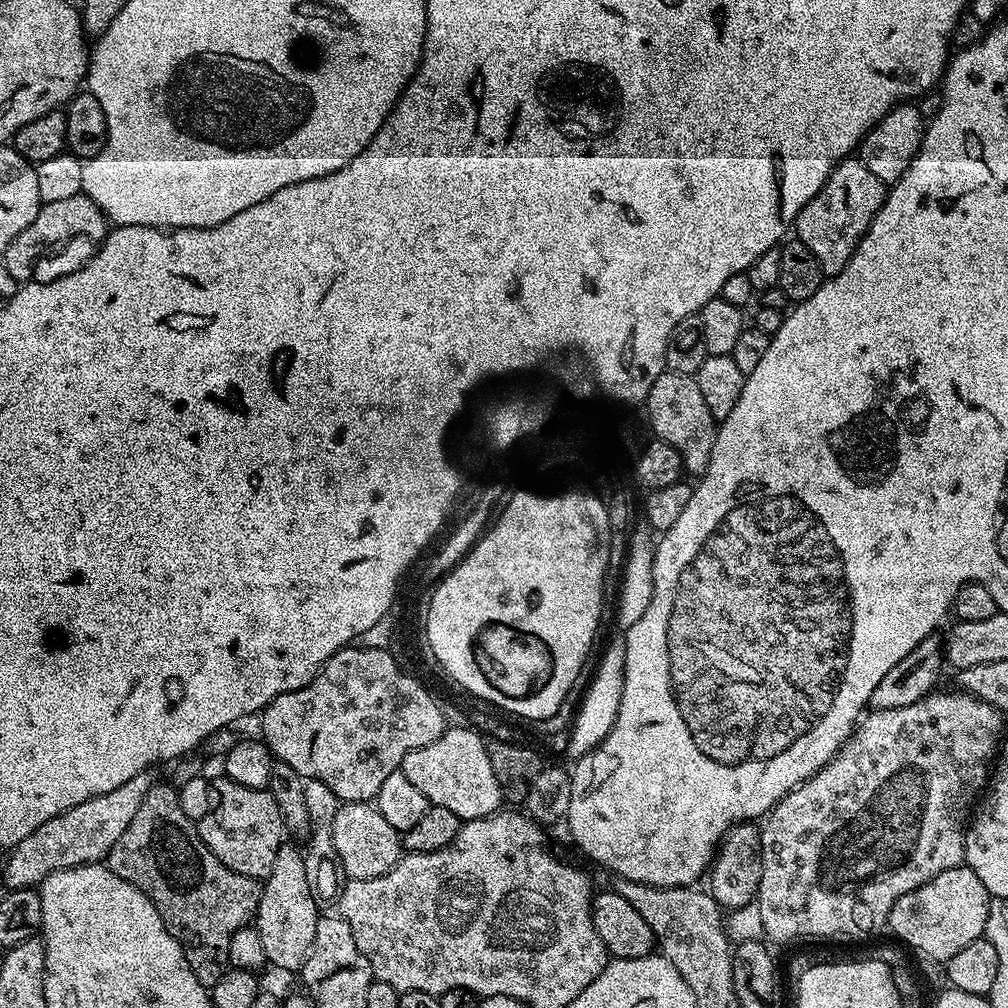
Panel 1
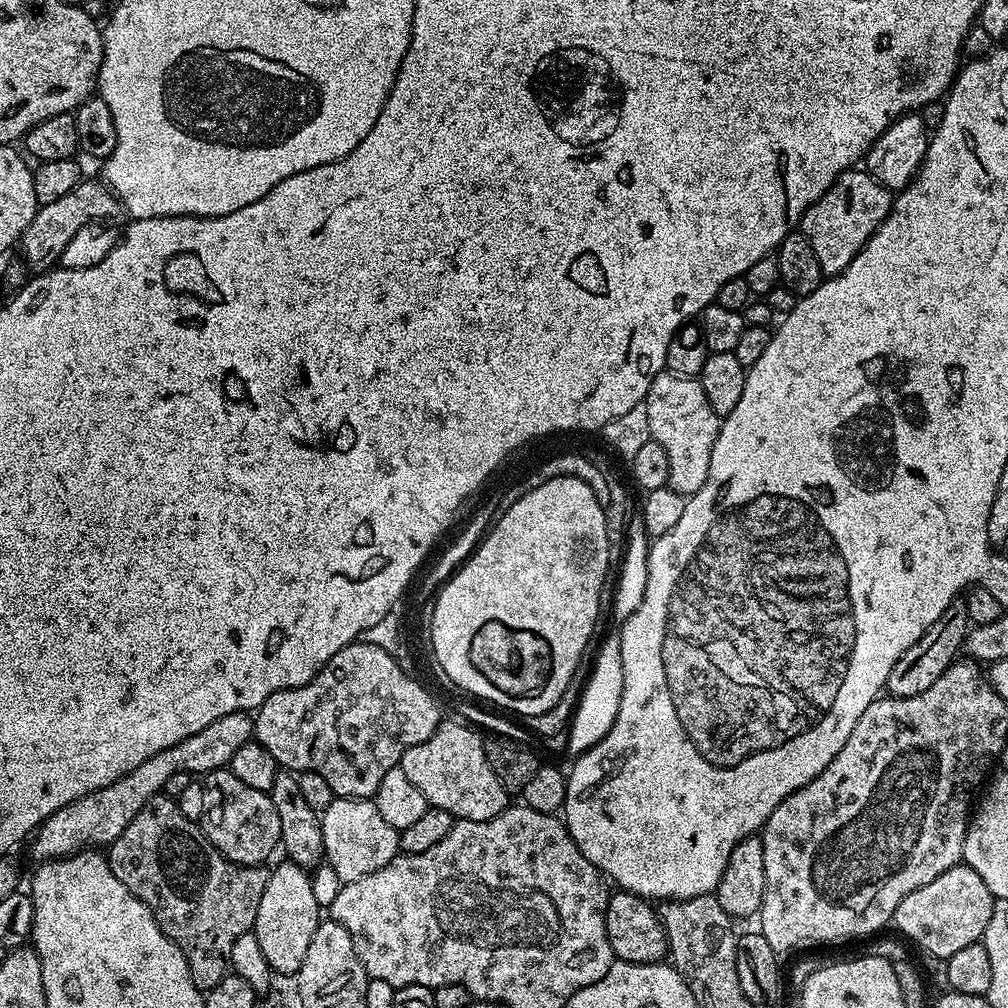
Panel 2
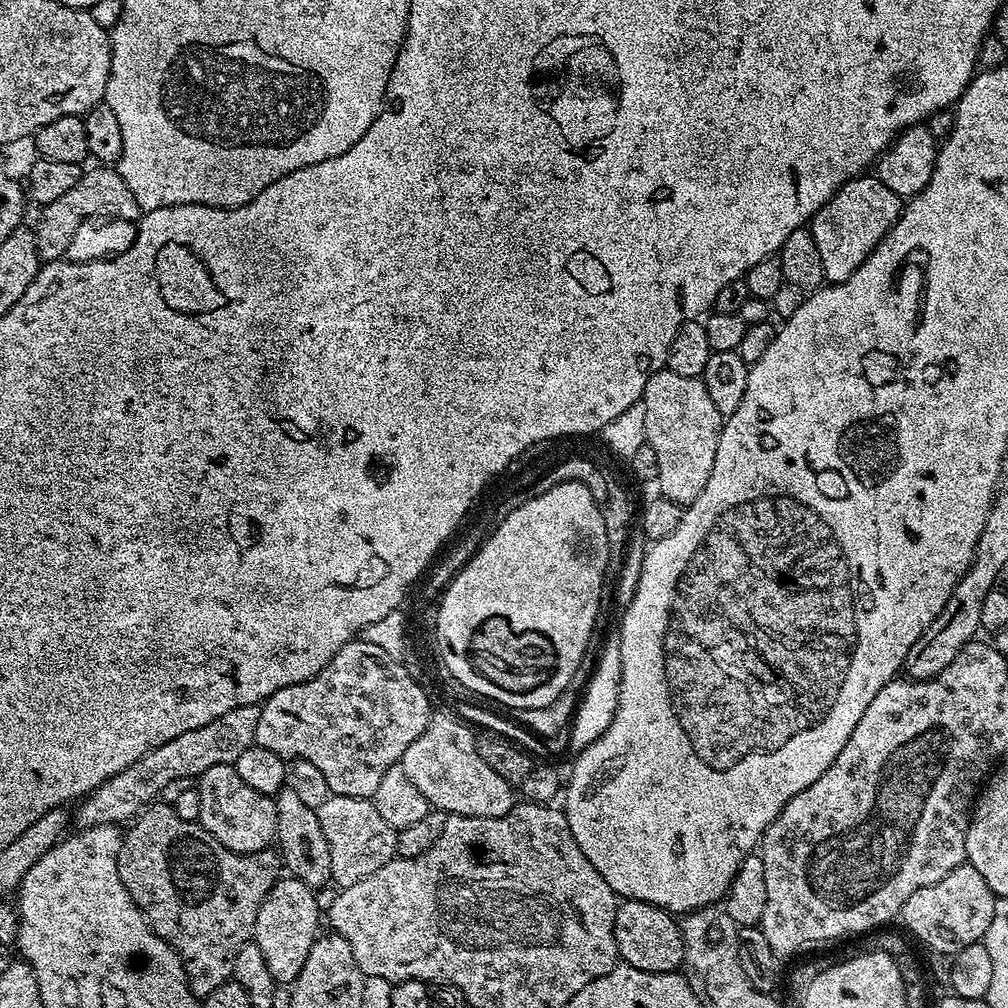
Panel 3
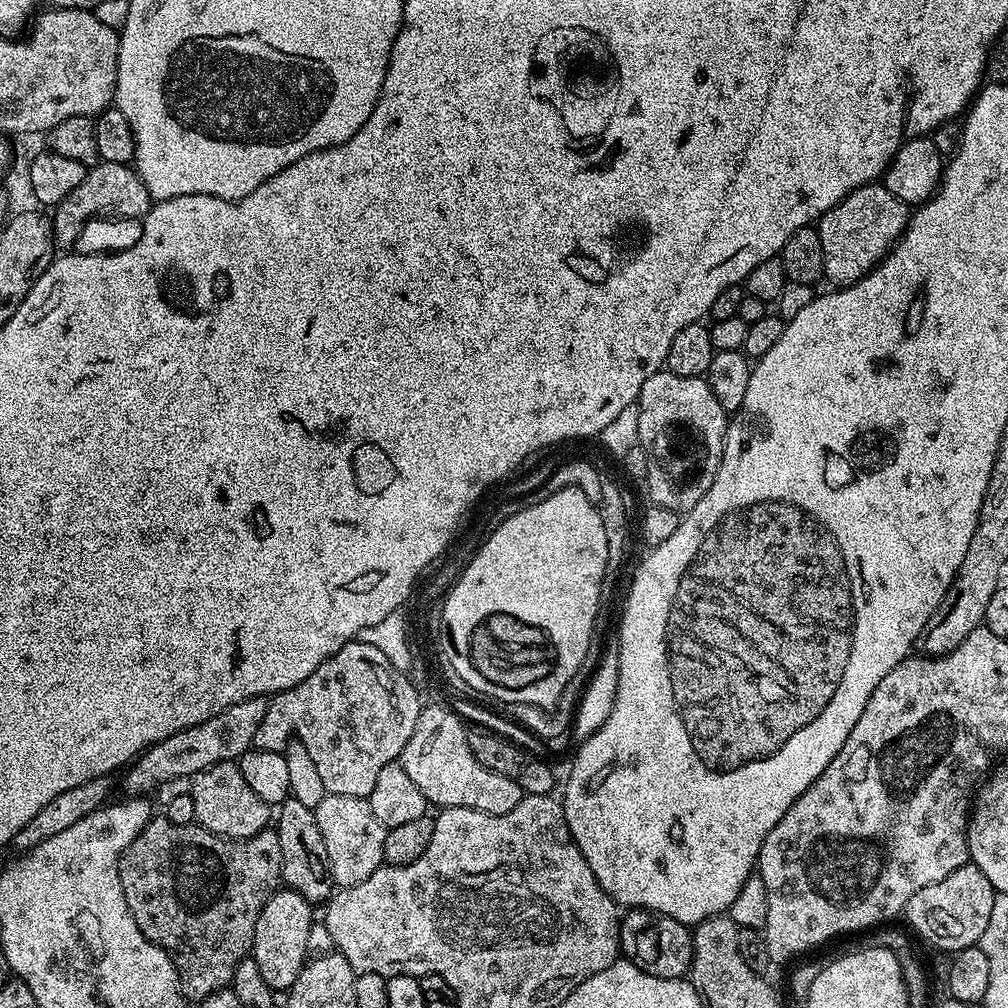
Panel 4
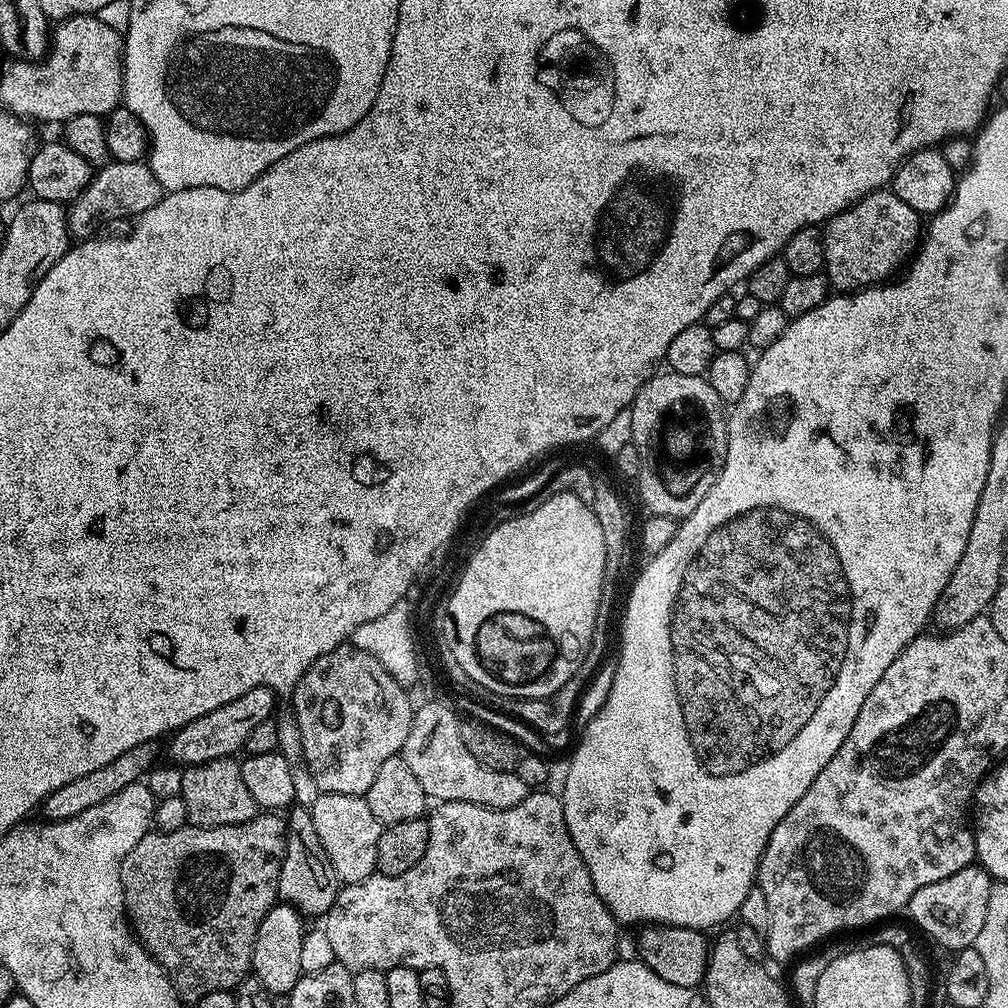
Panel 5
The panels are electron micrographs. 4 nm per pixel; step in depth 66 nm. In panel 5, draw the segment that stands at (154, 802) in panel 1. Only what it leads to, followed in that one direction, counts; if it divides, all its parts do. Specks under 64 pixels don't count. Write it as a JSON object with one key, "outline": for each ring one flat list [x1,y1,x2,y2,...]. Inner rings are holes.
{"outline":[[258,814,245,824,231,824,217,828,189,826,173,832,153,830,143,836,138,842,138,846,134,846,134,850,130,850,130,854,126,854,126,858,122,862,122,886,124,887,124,907,128,913,130,927,136,933,136,939,143,944,144,949,164,967,174,990,180,995,180,999,184,1001,185,1005,194,1006,211,992,226,992,235,989,236,985,252,972,252,955,254,954,254,942,258,938,258,926,262,926,262,918,266,918,269,910,278,903,280,891,278,878,282,874,282,862,287,841,288,826,283,815]]}

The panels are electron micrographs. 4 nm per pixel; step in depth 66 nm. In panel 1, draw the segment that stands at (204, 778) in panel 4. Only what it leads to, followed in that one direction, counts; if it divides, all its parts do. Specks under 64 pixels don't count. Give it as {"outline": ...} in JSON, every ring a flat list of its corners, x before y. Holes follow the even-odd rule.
{"outline":[[223,774,217,776,217,780,213,779,210,783,210,810,206,810,206,814,202,814,198,822,202,842,206,842,214,858,218,858,222,866,234,870,234,874,246,874,246,878,263,882,270,870,274,870,274,858,278,858,278,850,286,840,282,814,278,814,278,802,274,802,272,795,263,788,238,786,238,782]]}

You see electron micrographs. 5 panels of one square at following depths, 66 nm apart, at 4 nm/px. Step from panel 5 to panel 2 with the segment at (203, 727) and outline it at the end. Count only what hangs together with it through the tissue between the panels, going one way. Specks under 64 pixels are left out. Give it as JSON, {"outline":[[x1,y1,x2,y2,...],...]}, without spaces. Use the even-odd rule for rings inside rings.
{"outline":[[247,712,226,714,210,722,206,730,198,730,198,734,190,734,190,738,154,754,154,758,146,758,142,766,134,766,134,770,130,770,130,774,118,782,110,782,110,786,102,786,102,790,94,790,90,795,78,798,62,810,50,814,50,818,46,818,31,837,33,858,36,862,60,860,63,856,74,856,93,846,113,844,118,834,126,830,134,814,138,814,138,810,142,810,150,798,163,793,167,780,173,774,207,774,219,768,228,768,235,752,241,746,246,746,253,736,254,720]]}

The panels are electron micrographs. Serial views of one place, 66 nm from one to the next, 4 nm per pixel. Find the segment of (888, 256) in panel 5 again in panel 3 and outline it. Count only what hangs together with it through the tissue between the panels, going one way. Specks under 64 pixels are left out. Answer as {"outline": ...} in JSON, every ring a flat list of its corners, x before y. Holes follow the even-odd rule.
{"outline":[[861,174,846,181,827,202,821,206,810,221,810,231,818,255,822,258,824,279,828,284,846,282,866,262,869,254,884,240,884,236,899,218,902,197,889,190,875,174]]}

